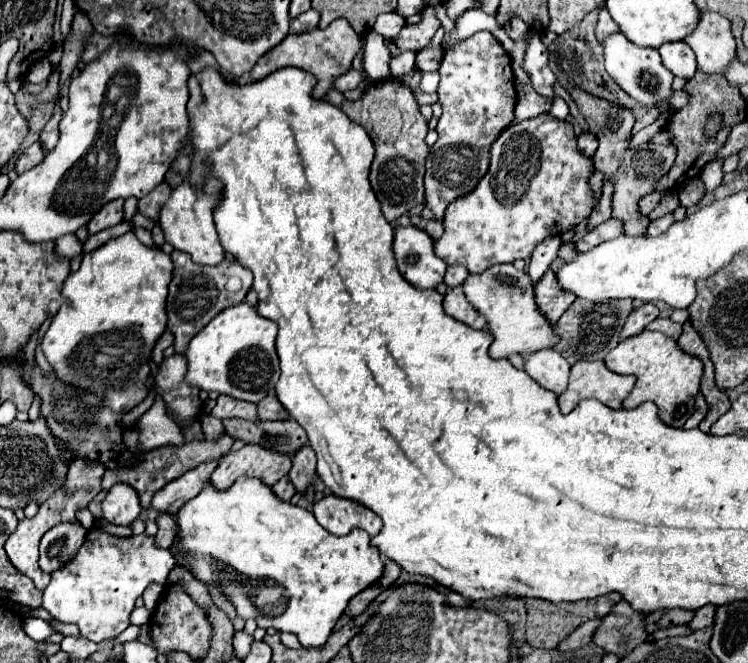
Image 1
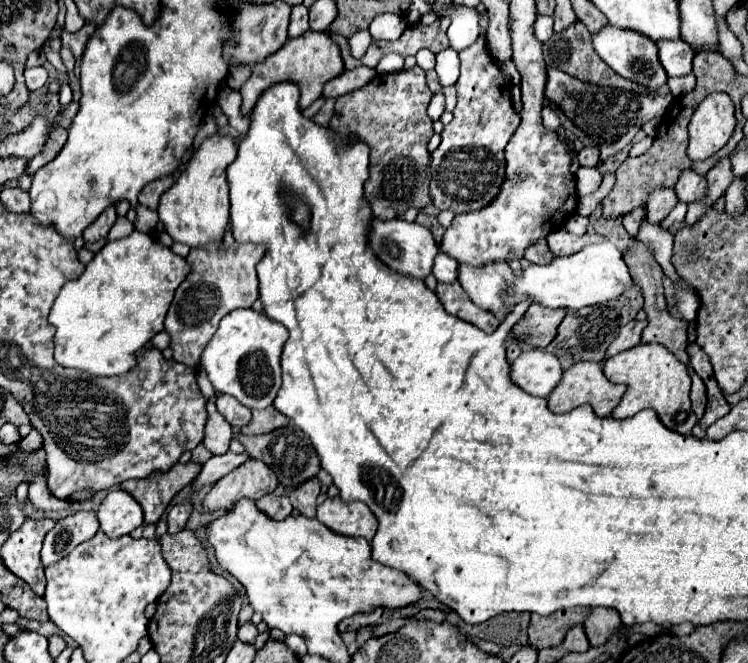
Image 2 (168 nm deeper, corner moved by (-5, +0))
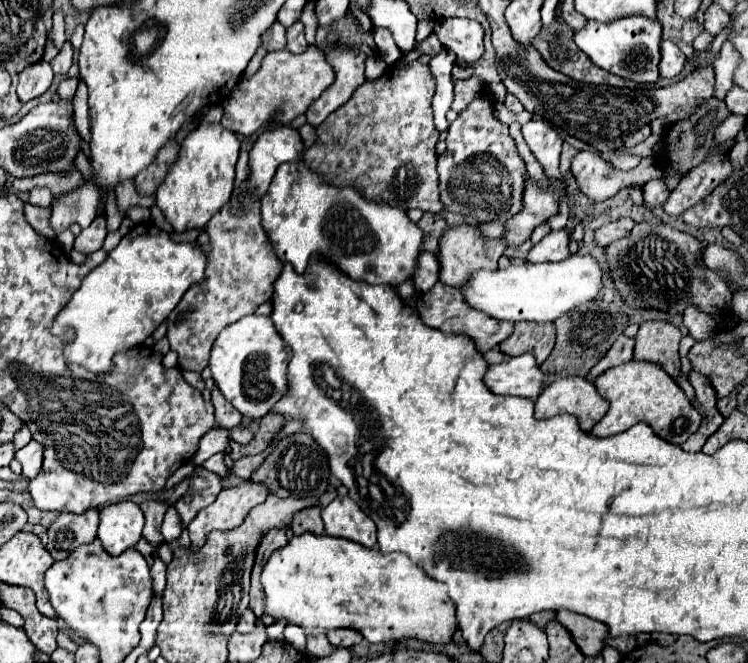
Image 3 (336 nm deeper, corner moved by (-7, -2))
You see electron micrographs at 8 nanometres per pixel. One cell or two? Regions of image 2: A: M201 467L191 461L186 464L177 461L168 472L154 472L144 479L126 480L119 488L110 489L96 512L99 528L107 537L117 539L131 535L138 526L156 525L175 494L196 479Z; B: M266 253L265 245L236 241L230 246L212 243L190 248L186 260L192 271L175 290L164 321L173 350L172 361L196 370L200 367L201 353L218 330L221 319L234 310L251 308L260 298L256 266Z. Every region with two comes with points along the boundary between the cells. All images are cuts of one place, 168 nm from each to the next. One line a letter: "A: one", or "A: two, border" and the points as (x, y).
A: two, border (119, 488), (124, 489), (138, 503), (142, 509), (144, 523)
B: one

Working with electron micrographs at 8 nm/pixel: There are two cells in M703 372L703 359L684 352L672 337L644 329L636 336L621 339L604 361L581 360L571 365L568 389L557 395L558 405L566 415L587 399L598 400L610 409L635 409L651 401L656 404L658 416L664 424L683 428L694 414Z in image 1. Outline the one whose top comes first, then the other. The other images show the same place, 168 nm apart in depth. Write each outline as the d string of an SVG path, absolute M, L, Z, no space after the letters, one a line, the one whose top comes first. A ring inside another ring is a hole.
M644 329L636 336L621 339L618 346L604 357L603 362L612 372L637 378L634 389L624 399L624 408L635 409L640 404L651 401L657 406L660 420L674 428L683 428L694 414L696 395L701 393L704 360L684 352L672 337Z
M581 360L571 365L568 389L557 395L560 411L572 412L581 401L595 399L610 409L623 408L636 376L612 372L602 360Z

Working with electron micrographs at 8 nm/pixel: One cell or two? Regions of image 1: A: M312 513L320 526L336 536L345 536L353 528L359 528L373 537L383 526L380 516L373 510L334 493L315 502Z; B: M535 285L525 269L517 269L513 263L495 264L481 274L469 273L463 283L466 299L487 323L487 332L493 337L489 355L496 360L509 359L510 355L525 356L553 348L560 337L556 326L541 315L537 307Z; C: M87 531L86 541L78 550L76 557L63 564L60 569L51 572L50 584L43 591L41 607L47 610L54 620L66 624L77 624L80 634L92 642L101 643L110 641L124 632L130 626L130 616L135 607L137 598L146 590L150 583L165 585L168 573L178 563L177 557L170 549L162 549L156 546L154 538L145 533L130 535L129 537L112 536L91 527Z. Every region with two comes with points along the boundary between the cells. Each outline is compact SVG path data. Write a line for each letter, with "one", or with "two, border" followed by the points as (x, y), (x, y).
A: one
B: one
C: one

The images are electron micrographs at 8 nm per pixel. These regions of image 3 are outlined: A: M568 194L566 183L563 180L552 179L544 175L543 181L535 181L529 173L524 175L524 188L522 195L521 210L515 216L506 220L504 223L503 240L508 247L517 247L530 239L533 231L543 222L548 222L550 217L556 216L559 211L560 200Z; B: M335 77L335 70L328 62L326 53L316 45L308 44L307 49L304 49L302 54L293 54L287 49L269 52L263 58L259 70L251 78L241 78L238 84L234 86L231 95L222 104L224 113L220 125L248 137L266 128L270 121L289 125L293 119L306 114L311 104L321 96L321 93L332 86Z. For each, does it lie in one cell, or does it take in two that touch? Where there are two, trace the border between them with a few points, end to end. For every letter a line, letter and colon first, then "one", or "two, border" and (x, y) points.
A: one
B: one

